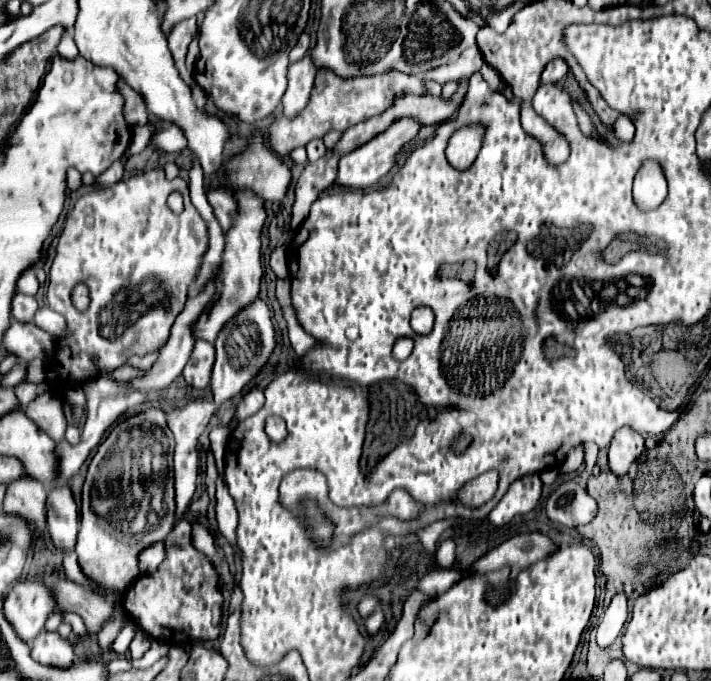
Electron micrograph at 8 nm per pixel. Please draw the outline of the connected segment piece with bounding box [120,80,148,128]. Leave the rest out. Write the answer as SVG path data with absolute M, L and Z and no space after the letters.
M120 80L122 86L122 94L126 98L126 120L130 122L130 126L144 126L148 122L148 110L146 104L142 102L140 94L134 92L130 86L124 84L124 80Z

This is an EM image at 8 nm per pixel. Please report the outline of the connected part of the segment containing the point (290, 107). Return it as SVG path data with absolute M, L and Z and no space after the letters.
M306 54L302 60L290 64L288 90L282 98L282 112L286 116L298 114L298 110L302 110L306 106L312 84L314 84L314 74L316 74L316 66L314 66L314 58L310 58L310 54Z

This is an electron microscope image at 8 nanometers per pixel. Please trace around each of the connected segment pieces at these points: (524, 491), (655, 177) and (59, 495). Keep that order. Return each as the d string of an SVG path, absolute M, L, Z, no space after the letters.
M526 474L510 484L508 492L488 514L488 522L494 526L508 524L515 516L524 515L532 510L540 498L542 482L538 474Z
M644 162L633 183L633 198L640 210L654 210L666 198L666 180L658 162Z
M56 486L46 500L46 522L52 542L58 548L72 550L78 532L78 508L68 486Z

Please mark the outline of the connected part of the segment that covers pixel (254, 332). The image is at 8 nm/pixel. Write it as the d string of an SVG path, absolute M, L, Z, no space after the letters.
M256 298L248 306L244 306L230 322L224 324L216 338L216 362L212 370L212 394L214 402L222 404L224 400L242 392L242 388L260 372L260 368L268 362L272 350L276 346L274 326L270 320L270 310L264 300Z

